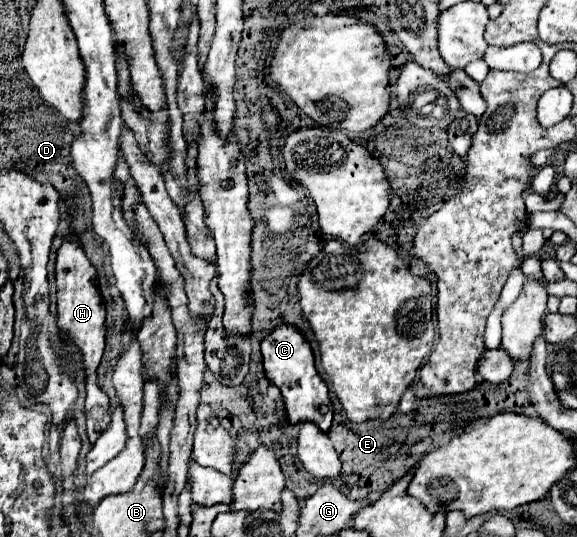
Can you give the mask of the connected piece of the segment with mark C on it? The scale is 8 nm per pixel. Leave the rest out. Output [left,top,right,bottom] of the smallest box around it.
[262,324,332,432]

